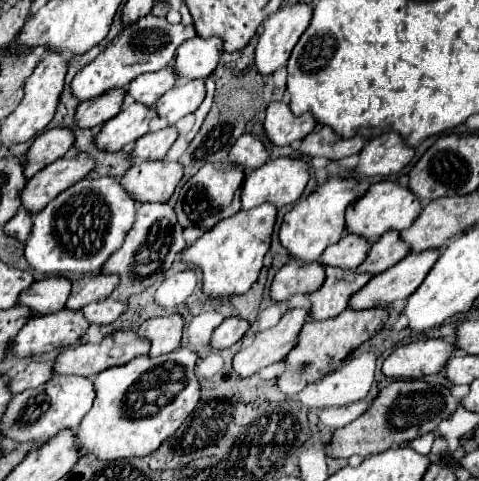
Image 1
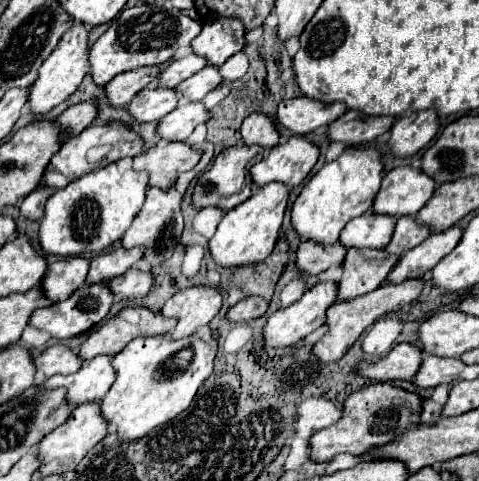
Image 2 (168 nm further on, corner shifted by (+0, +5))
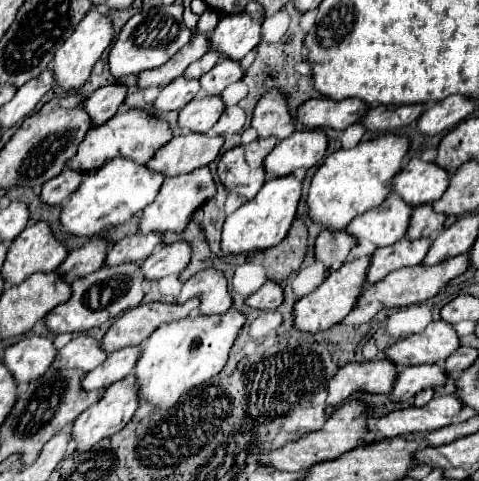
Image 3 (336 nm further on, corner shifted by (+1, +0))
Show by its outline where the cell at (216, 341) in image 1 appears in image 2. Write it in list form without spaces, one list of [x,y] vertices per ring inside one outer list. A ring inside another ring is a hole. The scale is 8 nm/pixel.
[[[248,296],[228,310],[228,320],[232,322],[250,322],[260,318],[268,310],[268,302],[260,296]]]

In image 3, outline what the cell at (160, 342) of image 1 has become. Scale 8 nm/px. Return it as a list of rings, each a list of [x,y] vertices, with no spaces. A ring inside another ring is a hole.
[[[205,269],[195,273],[181,289],[175,305],[199,297],[199,315],[225,313],[231,307],[231,295],[227,293],[227,279],[221,271]]]

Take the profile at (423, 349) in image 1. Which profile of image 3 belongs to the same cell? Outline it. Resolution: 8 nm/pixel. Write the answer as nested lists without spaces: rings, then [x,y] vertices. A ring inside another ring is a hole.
[[[387,359],[349,363],[329,381],[327,403],[339,405],[359,391],[389,393],[391,385],[395,385],[395,377],[397,365],[391,365]]]

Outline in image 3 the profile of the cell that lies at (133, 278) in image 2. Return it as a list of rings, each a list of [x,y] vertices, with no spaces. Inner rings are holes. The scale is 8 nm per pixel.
[[[177,241],[157,249],[151,257],[141,265],[141,273],[147,281],[157,281],[167,275],[179,275],[191,257],[191,249],[185,241]]]

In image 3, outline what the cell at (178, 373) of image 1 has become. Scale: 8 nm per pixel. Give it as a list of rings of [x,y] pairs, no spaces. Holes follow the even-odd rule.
[[[229,309],[223,315],[201,317],[193,315],[183,321],[163,323],[151,337],[141,345],[141,355],[135,363],[135,379],[139,399],[153,407],[153,411],[167,413],[175,407],[187,391],[215,377],[227,363],[229,349],[245,323],[245,315]]]

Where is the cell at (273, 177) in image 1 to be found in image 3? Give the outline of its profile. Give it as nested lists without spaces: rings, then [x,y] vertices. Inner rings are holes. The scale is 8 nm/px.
[[[297,131],[279,141],[265,159],[265,173],[273,177],[287,177],[299,169],[311,169],[321,163],[327,149],[323,131]]]

